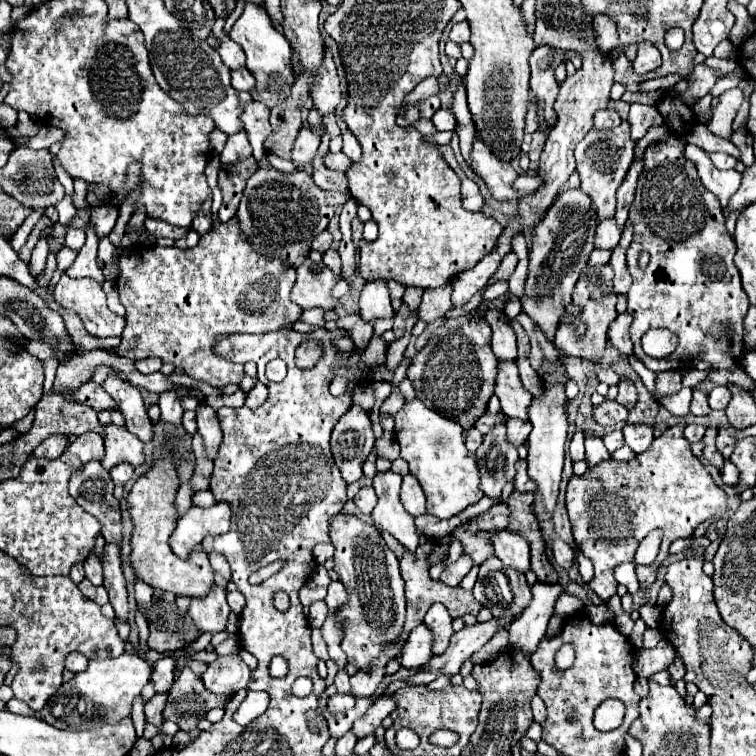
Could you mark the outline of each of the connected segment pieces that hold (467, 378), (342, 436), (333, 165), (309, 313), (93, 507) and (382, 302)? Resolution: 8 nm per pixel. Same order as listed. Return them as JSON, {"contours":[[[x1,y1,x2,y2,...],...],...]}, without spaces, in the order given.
{"contours":[[[466,315,448,319,438,335,432,335,426,347,412,357,408,379,416,389,416,397,440,415,472,429,476,419,486,413,488,399,494,395,498,375,498,359,490,349,490,327,486,319,468,319]],[[350,407,336,423,330,439,334,461,346,483,362,477,362,465,374,447,372,425,368,413,360,407]],[[328,153,324,157,324,165,334,171,346,171,352,165,352,161,344,153]],[[306,309,300,315,300,321,310,323,310,325,318,325,318,327,324,327,324,311,322,309]],[[100,461,84,465,70,477,70,495,84,511,102,523,106,543,122,545,122,511,112,491,114,483]],[[370,281,364,285,360,295,360,317,366,321,394,317,388,287,384,285,384,281]]]}

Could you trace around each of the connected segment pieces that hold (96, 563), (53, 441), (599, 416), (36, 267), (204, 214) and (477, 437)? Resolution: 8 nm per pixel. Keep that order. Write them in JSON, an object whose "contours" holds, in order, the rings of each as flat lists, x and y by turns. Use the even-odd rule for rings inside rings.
{"contours":[[[90,553,88,559,84,561,84,569,86,569,86,579,90,579,92,585,102,585,102,563,94,553]],[[52,435,48,439,44,439,36,449,34,449,34,457,44,457,44,459,56,459,64,453,64,449,70,445,70,441,64,435]],[[606,399,600,405,594,405,594,419,600,425,616,425,616,423,624,423,628,417,628,411,624,405,620,405,618,401,610,401]],[[40,239,32,251,32,259,30,259,30,273,32,277,36,277,44,265,46,265,46,257,48,257,48,243,46,239]],[[206,201,200,211,196,213,194,221,192,221,192,229,198,233,198,235,206,235,210,229,212,229,212,215,210,215,210,201]],[[472,429,472,431,466,433,466,447,468,447,468,451,476,453,476,449,480,447,482,441,484,441,484,435,478,429]]]}

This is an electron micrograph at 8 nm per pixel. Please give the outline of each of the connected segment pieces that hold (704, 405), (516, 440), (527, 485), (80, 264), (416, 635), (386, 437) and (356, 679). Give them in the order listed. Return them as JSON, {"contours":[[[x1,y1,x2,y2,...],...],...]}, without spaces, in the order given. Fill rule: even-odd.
{"contours":[[[694,389,694,397,692,397,692,407,690,407,690,413,692,415,710,415,710,405,708,405,708,397,706,397,706,393,702,393,702,391,696,391]],[[508,419,506,423,506,435,508,435,508,441,514,445,514,447,520,447,528,435,530,435,530,421,520,421,520,419]],[[518,461,516,471,518,473,516,473,516,479,514,479,514,489,520,491,520,493,534,493,536,485,526,475,526,461]],[[88,225,86,243,80,249,80,253,78,253,76,261,72,263,72,267,66,269,66,275,70,275,70,277,92,277,94,281,104,283,106,279,102,275,102,269,96,265,96,251,98,251,98,239,96,239,92,227]],[[422,623,410,633,404,651,400,655,400,665,402,667,422,667,432,659,432,631,424,627]],[[384,433,378,441,376,441,376,451,380,457,388,459,388,461,394,461,398,457,398,443,396,443,396,437,392,433]],[[392,643,380,657,378,657,378,661,376,661,376,669,372,671,372,673,364,673,364,671,358,671,354,677,350,677,350,685,352,685,352,695,356,697,356,699,372,699,374,697,374,691,378,689,378,685,380,685,380,681,384,679,384,667,386,667,386,663,388,663,388,659,392,657,392,655,396,655,400,649,400,643]]]}

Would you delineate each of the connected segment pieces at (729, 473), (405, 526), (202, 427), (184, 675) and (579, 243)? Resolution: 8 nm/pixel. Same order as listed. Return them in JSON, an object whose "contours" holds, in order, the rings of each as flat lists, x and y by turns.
{"contours":[[[724,461,724,467,722,467,720,475,722,475,722,481,724,481,726,485,730,485,730,487,734,487,734,485,738,483,738,479,740,479,736,467,734,467,730,461]],[[392,471,374,477,378,505,372,511,372,521,380,531,396,537,404,549,416,551,420,545,420,535,416,531,414,517,400,503,400,483,402,477,394,475]],[[200,403,196,413,198,413,198,433,204,439,206,455,208,455,210,461,214,461,216,459,216,451,220,449,220,439,222,439,216,411,212,407,208,407,206,403]],[[184,667,168,691,168,701,162,715,164,719,174,721,182,731,192,731,212,707,224,707,226,701,228,697,206,691,202,679,194,675,190,667]],[[580,189,564,191,534,229,530,269,520,303,524,313,544,331,548,341,554,339,558,321,572,301,574,285,580,277,580,271,586,267,588,255,594,249,594,233,596,211,592,209,590,197]]]}

